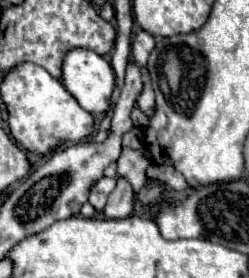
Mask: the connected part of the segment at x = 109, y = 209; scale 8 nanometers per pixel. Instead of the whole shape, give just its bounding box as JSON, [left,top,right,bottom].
[103,179,135,217]

